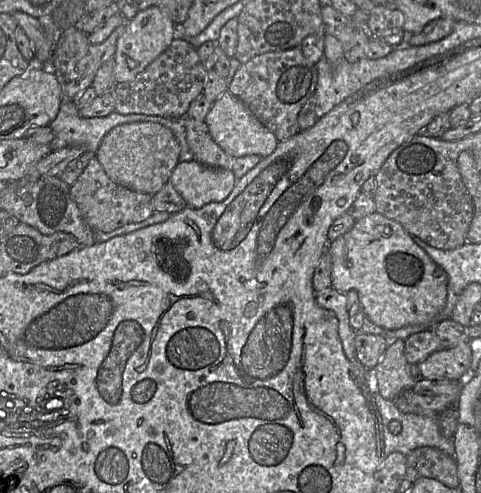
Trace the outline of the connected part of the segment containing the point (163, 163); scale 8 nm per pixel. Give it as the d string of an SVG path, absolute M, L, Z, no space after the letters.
M155 122L118 125L102 139L95 157L116 184L135 192L155 195L169 181L179 163L180 145L174 133Z

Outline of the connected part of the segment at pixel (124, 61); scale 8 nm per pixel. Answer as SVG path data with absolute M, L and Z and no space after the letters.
M155 6L139 11L133 19L127 21L123 33L117 40L116 51L113 56L116 82L134 79L160 56L174 40L174 27L175 23Z

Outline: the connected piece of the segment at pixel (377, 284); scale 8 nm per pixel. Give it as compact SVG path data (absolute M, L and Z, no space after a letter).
M375 212L355 221L353 227L327 244L326 251L331 258L331 287L339 292L347 293L355 290L358 294L359 301L362 305L365 317L374 324L382 327L384 330L395 330L410 325L434 325L436 318L443 309L447 299L447 275L445 271L439 267L428 254L421 249L413 240L413 237L397 222L386 218L385 216Z

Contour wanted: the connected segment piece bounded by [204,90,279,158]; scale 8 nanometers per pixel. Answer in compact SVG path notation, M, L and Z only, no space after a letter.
M227 90L213 102L204 122L215 143L233 158L247 155L258 155L265 158L273 153L279 143L273 133Z

